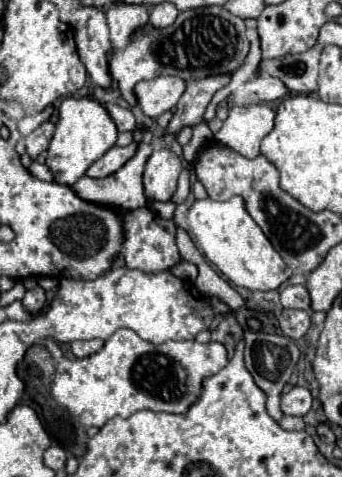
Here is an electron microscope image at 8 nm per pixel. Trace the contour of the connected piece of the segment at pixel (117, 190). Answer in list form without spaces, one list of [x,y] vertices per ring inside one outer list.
[[[135,130],[135,142],[139,144],[135,156],[125,164],[121,166],[115,174],[111,176],[105,176],[105,178],[89,178],[89,176],[83,176],[75,186],[73,190],[83,198],[83,200],[91,200],[95,204],[103,204],[103,206],[111,206],[111,208],[117,208],[117,210],[135,210],[135,208],[141,208],[141,206],[147,206],[147,200],[145,200],[145,194],[143,194],[143,182],[141,182],[141,174],[143,174],[143,166],[151,154],[151,138],[153,134],[149,130]]]

